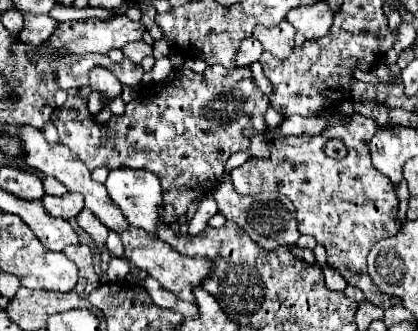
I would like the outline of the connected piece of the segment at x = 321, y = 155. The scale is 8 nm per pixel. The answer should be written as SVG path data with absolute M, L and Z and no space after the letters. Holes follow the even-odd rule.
M352 113L342 121L332 123L320 135L288 135L270 139L270 157L250 157L244 165L230 171L234 189L240 195L252 195L262 191L278 191L292 199L296 207L298 231L312 235L328 253L328 265L334 267L348 285L362 289L366 301L380 309L402 305L402 299L382 293L370 279L366 269L366 255L380 239L388 239L400 231L396 219L398 199L390 179L380 173L370 161L368 143L378 131L378 123L360 113ZM330 139L338 139L346 145L348 155L344 159L330 159L324 145Z

